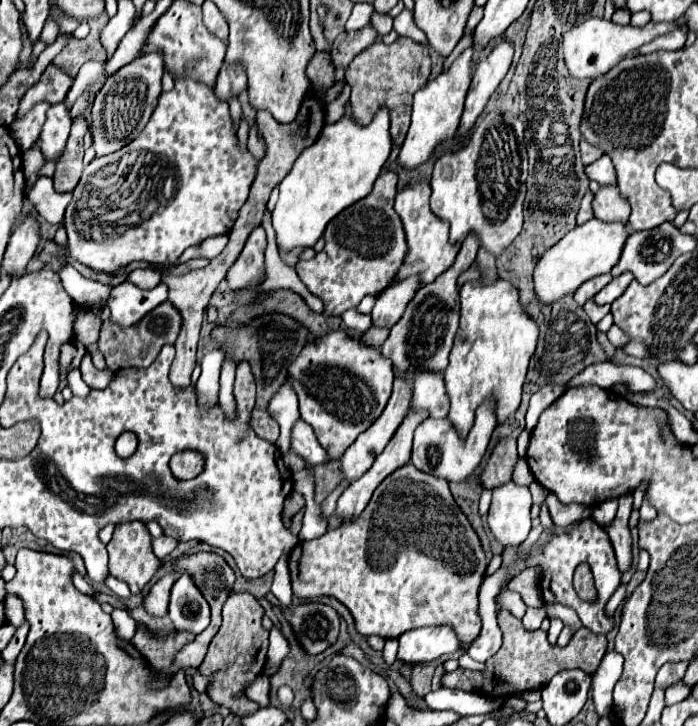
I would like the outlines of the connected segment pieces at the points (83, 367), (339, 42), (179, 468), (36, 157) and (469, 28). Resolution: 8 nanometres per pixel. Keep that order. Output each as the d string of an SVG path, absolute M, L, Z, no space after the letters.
M86 354L82 358L82 364L80 364L80 372L82 372L82 380L90 386L90 388L106 388L106 378L108 378L108 370L96 370L90 356Z
M366 26L354 32L342 32L336 36L330 56L334 66L342 66L348 68L348 64L352 62L354 56L358 56L362 50L366 50L368 46L372 46L378 40L378 32L374 30L374 26Z
M184 450L172 456L170 470L178 480L196 478L204 470L204 456L196 450Z
M37 142L22 153L22 169L25 175L26 186L32 186L38 179L38 170L43 166L45 158Z
M475 6L472 9L467 20L467 24L464 32L465 34L471 34L473 32L473 30L475 29L475 27L483 17L483 10L484 10L483 7L477 7L477 6Z

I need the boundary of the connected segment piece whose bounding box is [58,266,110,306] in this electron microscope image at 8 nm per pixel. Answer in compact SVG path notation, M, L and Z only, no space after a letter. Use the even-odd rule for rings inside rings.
M64 266L58 272L64 290L68 292L68 296L82 306L92 306L96 302L102 302L110 296L110 286L100 284L96 280L88 280L84 278L76 268L72 266Z

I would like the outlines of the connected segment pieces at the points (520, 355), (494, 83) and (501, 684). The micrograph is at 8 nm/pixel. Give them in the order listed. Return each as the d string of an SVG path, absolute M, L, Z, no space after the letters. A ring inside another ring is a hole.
M502 278L492 284L464 284L460 290L460 310L460 328L444 380L452 400L448 418L464 438L474 424L476 408L488 396L496 396L498 424L518 410L528 362L538 342L538 324L524 312L518 300L518 288Z
M502 38L494 46L490 56L476 66L474 80L472 80L472 86L466 96L466 106L464 106L464 114L462 114L460 128L458 128L458 132L462 136L474 126L474 122L480 116L480 112L484 110L488 98L498 88L498 84L504 80L510 64L512 64L512 56L514 56L512 42Z
M500 610L498 612L498 624L502 630L502 648L496 652L492 662L486 662L486 672L470 672L464 668L458 668L454 672L444 674L442 686L446 688L460 688L466 692L480 692L486 696L510 696L518 690L532 690L542 688L548 684L548 680L558 674L560 670L572 670L580 668L586 674L594 674L596 668L602 662L602 656L606 654L606 636L594 634L588 628L580 628L570 644L566 648L550 646L546 640L546 632L542 630L526 630L518 618L514 618L510 612Z

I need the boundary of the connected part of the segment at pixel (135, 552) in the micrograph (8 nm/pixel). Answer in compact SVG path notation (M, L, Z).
M144 522L118 524L108 542L110 574L130 586L132 594L140 594L158 570L158 558L152 554L152 538Z

